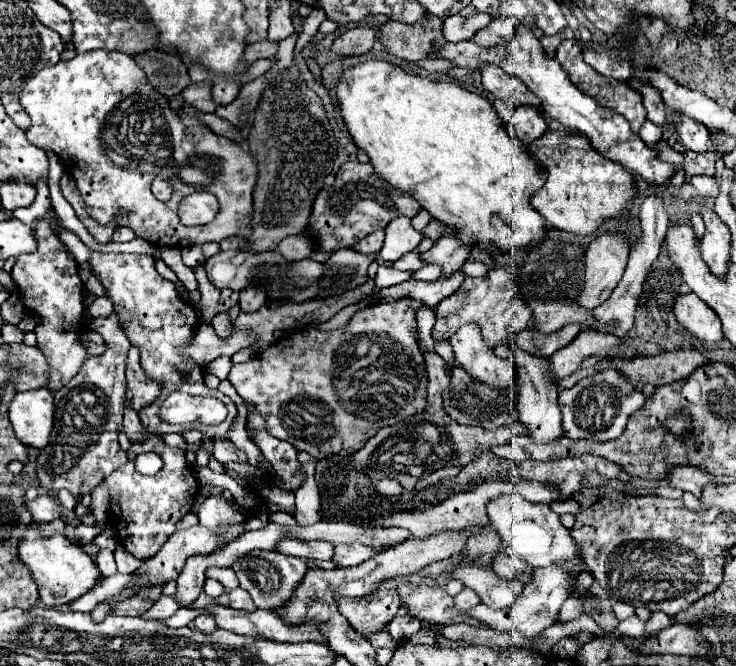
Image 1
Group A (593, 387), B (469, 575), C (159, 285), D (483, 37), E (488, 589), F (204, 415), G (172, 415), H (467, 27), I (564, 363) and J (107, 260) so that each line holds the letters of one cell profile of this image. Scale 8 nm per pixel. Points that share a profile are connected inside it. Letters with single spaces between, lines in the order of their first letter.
A
B E
C J
D
F G
H
I

